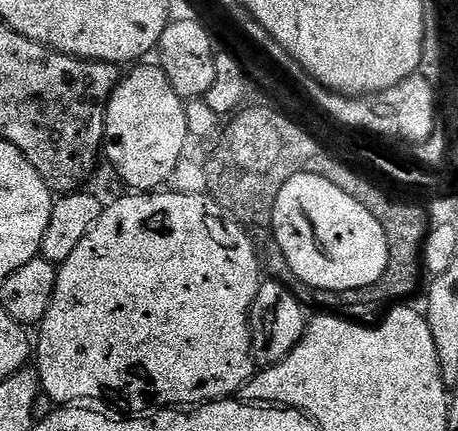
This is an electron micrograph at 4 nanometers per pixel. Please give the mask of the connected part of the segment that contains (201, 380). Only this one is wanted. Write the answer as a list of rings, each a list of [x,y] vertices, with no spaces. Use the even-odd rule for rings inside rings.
[[[135,191],[127,196],[131,197],[119,197],[104,208],[89,235],[85,235],[85,239],[77,243],[73,255],[58,266],[53,299],[49,303],[49,311],[45,311],[45,319],[37,326],[39,345],[37,341],[33,349],[33,365],[39,374],[42,392],[48,393],[59,407],[76,403],[103,403],[99,401],[112,397],[123,405],[136,405],[139,411],[198,407],[211,401],[234,398],[257,372],[255,356],[251,354],[251,308],[261,284],[261,266],[255,254],[252,234],[234,217],[224,213],[209,195]]]

